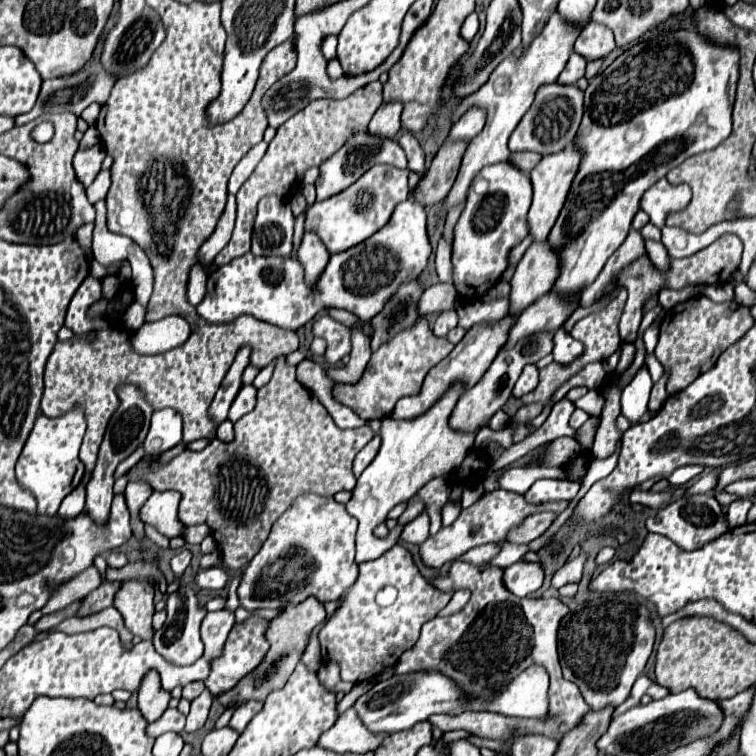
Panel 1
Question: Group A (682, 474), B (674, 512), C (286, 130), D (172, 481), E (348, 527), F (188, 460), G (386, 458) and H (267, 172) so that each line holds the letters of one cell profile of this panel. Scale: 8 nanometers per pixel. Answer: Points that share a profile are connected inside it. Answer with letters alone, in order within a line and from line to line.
A
B
C H
D F
E
G

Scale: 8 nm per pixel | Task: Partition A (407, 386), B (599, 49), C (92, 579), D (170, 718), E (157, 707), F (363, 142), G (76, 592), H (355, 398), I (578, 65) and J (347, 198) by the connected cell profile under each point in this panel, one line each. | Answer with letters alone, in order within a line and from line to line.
A H
B
C G
D
E
F
I
J

